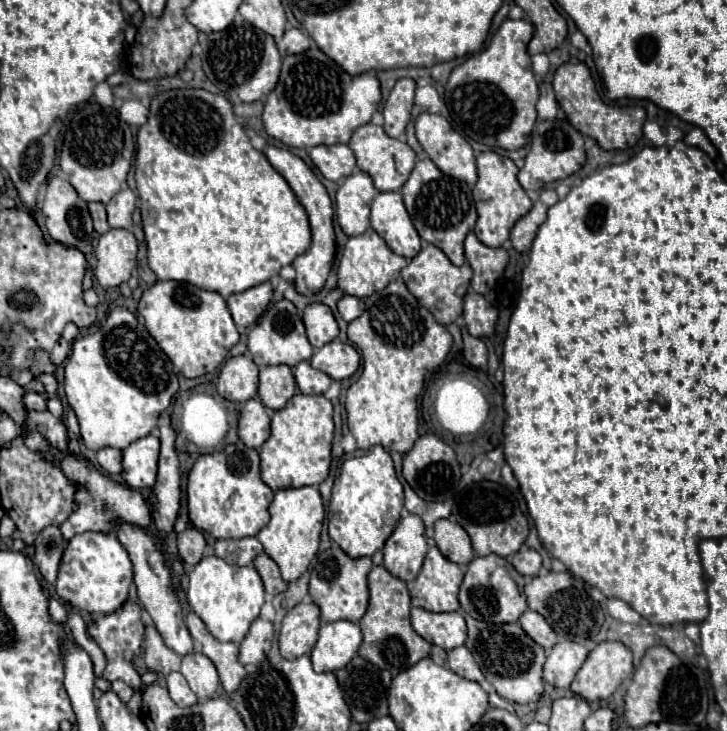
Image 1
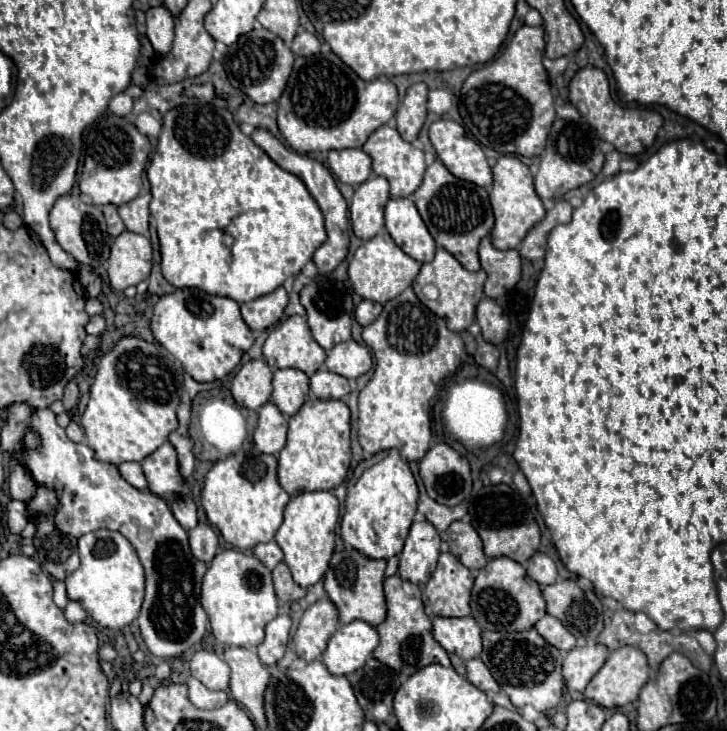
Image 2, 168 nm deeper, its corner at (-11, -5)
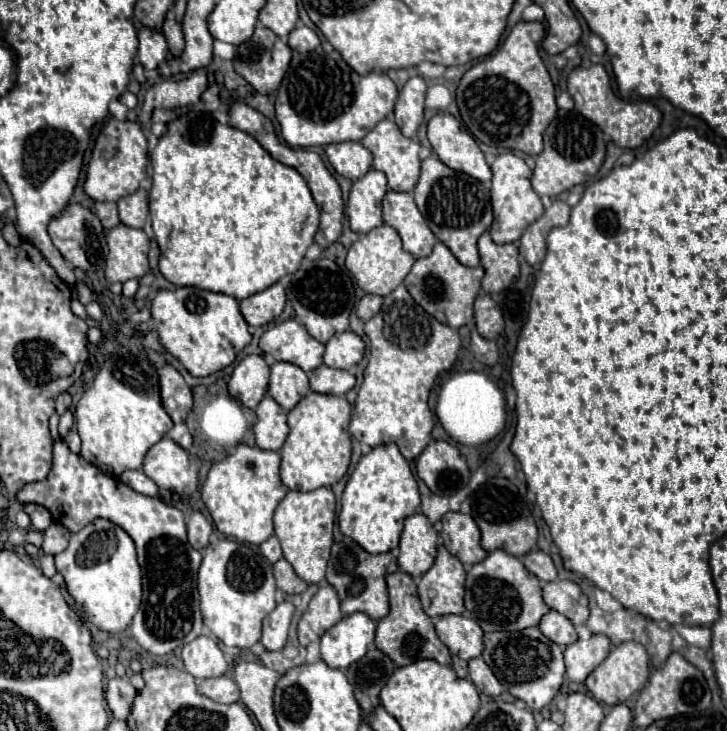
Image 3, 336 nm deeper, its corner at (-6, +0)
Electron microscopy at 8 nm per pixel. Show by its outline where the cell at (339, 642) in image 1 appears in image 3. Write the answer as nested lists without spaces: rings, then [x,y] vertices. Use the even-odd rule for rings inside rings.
[[[360,611],[346,615],[322,635],[322,661],[334,669],[346,669],[366,655],[374,643],[374,631],[376,623],[368,615]]]

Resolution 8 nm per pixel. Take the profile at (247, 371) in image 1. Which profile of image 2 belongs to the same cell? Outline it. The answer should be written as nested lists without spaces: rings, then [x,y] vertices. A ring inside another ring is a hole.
[[[249,360],[231,382],[231,394],[243,408],[255,410],[271,396],[271,368],[263,360]]]

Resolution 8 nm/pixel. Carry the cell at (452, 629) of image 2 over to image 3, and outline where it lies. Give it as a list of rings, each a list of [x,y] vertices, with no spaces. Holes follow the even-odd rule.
[[[442,615],[436,619],[436,633],[440,641],[460,659],[474,659],[482,655],[484,631],[480,625],[464,615]]]

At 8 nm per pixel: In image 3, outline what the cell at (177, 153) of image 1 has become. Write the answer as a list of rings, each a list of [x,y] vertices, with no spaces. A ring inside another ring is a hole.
[[[186,113],[178,119],[174,119],[172,123],[168,123],[168,135],[160,137],[158,145],[154,147],[152,155],[152,189],[150,189],[150,219],[152,219],[152,228],[154,237],[158,247],[160,247],[160,271],[162,275],[174,283],[176,287],[200,287],[206,291],[214,291],[214,293],[224,293],[224,295],[232,295],[238,301],[264,291],[266,287],[274,285],[278,279],[282,279],[288,273],[296,273],[300,267],[300,261],[306,255],[306,249],[314,243],[314,233],[318,231],[318,217],[320,211],[310,195],[310,189],[306,185],[306,181],[302,179],[302,175],[288,167],[282,165],[280,161],[272,159],[270,153],[248,133],[234,129],[230,125],[222,125],[218,123],[212,115],[206,113]]]

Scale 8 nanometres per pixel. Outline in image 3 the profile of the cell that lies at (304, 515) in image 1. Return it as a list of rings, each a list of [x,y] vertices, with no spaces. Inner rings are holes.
[[[320,487],[308,493],[288,491],[274,513],[274,533],[280,539],[284,557],[294,567],[296,575],[306,583],[320,583],[326,579],[326,563],[334,543],[332,529],[336,519],[336,499],[330,487]]]

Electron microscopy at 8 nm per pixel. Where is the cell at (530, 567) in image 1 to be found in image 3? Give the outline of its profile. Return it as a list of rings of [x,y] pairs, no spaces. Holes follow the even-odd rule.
[[[534,549],[528,555],[524,555],[522,563],[526,565],[526,569],[530,573],[534,573],[542,581],[554,581],[558,577],[556,575],[556,567],[554,567],[550,555],[544,553],[544,551],[540,551],[540,549]]]

